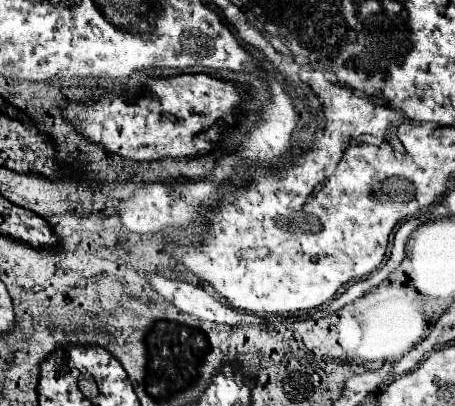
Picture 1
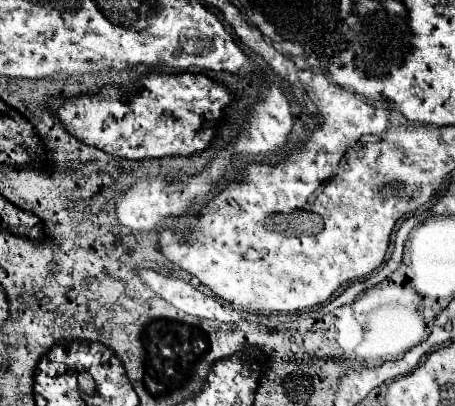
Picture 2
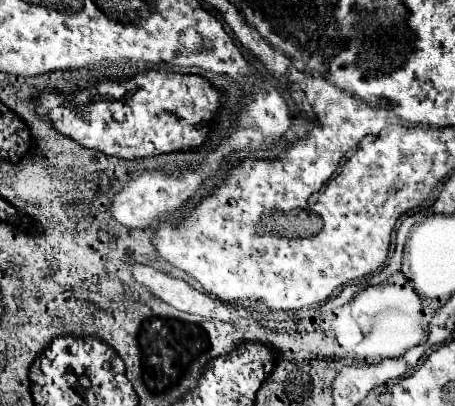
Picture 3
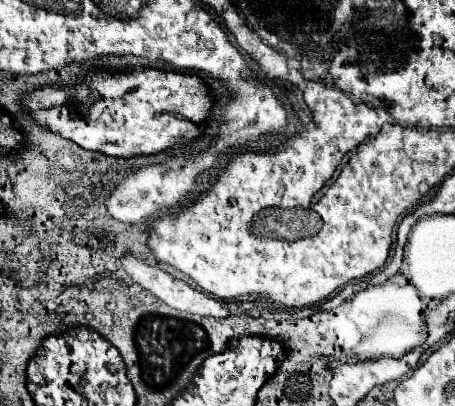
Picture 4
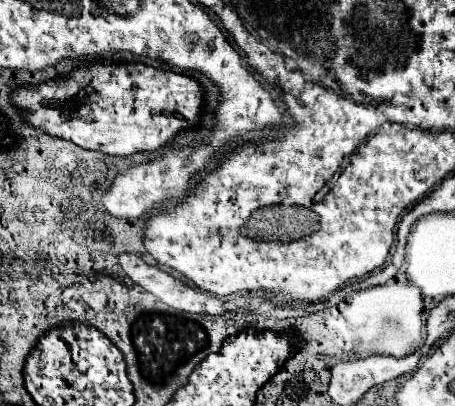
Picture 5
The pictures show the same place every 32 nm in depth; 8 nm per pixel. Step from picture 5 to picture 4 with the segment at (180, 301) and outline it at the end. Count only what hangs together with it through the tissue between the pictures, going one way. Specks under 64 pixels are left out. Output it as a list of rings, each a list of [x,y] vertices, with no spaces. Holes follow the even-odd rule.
[[[126,256],[122,260],[126,272],[132,276],[134,282],[144,286],[148,292],[152,292],[156,298],[166,302],[168,306],[190,312],[190,314],[200,314],[200,316],[214,316],[214,318],[228,318],[230,310],[226,302],[231,300],[218,300],[213,294],[198,292],[192,286],[188,286],[182,280],[172,278],[170,274],[162,272],[160,268],[152,268],[132,256]]]

